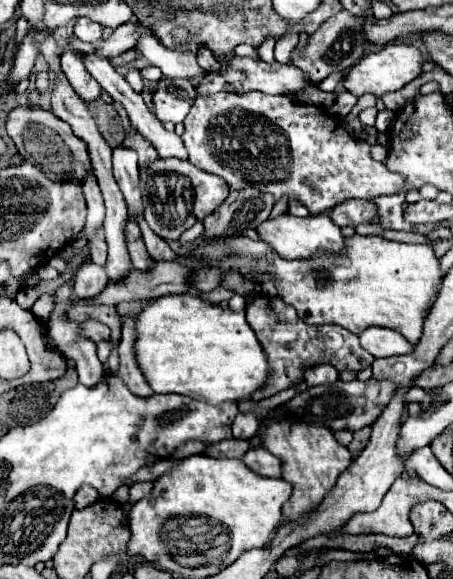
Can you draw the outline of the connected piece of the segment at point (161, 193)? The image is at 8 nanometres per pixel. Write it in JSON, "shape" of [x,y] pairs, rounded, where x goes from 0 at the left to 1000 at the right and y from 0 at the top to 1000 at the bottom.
{"shape":[[[349,271],[322,292],[309,295],[309,323],[313,323],[313,351],[318,351],[318,378],[331,396],[358,413],[393,413],[411,396],[419,396],[433,382],[464,371],[481,361],[499,337],[508,333],[503,320],[490,306],[442,295],[419,278],[402,275],[358,275]]]}

